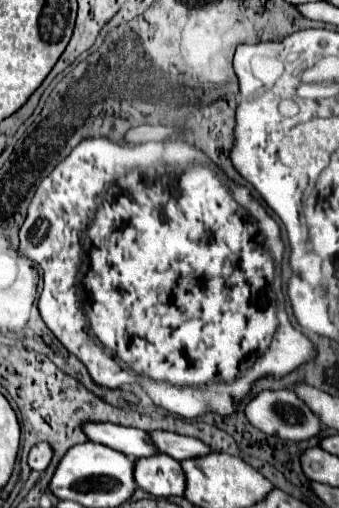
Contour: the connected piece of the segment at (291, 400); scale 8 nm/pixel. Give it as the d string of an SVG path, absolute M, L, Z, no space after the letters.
M262 390L258 396L254 396L248 402L246 416L258 430L280 436L284 440L292 440L292 442L310 440L310 438L318 436L322 430L322 422L318 420L318 416L314 412L310 412L310 408L306 408L306 404L302 404L302 400L298 400L298 394L294 394L294 390L278 390L278 392Z

